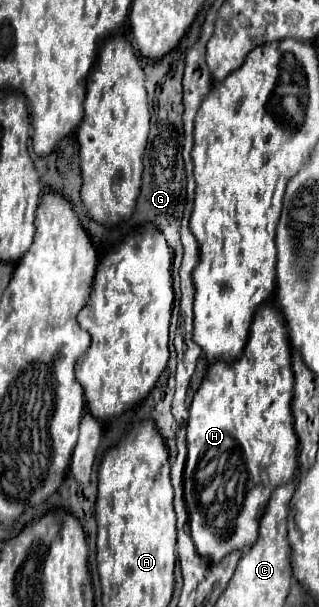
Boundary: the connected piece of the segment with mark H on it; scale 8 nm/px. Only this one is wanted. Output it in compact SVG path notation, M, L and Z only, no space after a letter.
M262 304L250 326L250 336L238 360L216 360L194 394L186 424L186 468L184 468L184 500L190 516L190 534L200 556L220 562L234 550L246 550L258 536L258 522L272 492L294 478L298 470L296 448L298 438L292 428L292 388L294 374L290 368L290 342L286 322L276 304Z

